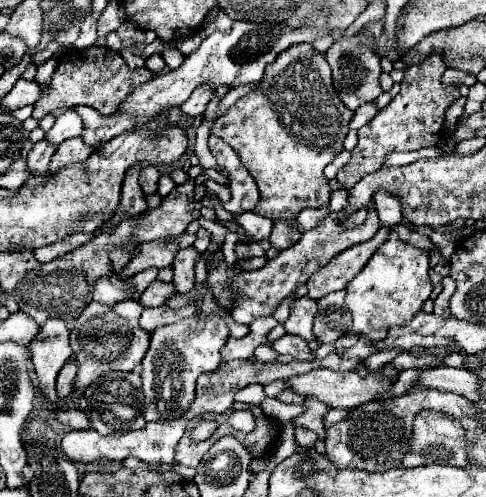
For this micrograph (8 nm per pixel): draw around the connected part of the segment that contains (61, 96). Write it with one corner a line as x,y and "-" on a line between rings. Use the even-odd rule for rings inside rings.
90,46
86,50
66,50
60,56
60,64
56,66
56,72
52,74
52,82
50,82
48,90
42,90
42,98
38,100
32,118
40,121
44,114
50,114
54,110
76,108
82,104
96,108
104,116
110,116
120,108
124,98
138,84
144,84
150,78
152,78
152,72
148,68
130,70
124,64
124,58
106,46
-
68,52
72,52
74,56
68,56

